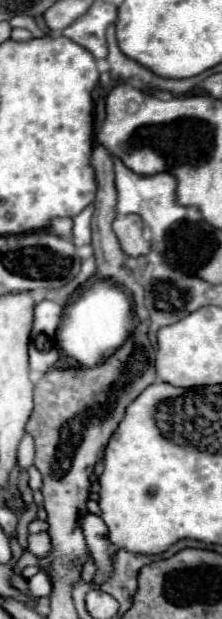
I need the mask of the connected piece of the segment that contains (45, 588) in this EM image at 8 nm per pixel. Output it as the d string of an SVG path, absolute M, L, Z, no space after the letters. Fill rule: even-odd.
M38 572L36 576L32 576L32 578L28 580L28 588L30 588L30 592L32 592L36 598L40 598L40 596L50 596L50 592L52 592L50 578L48 578L44 572Z

